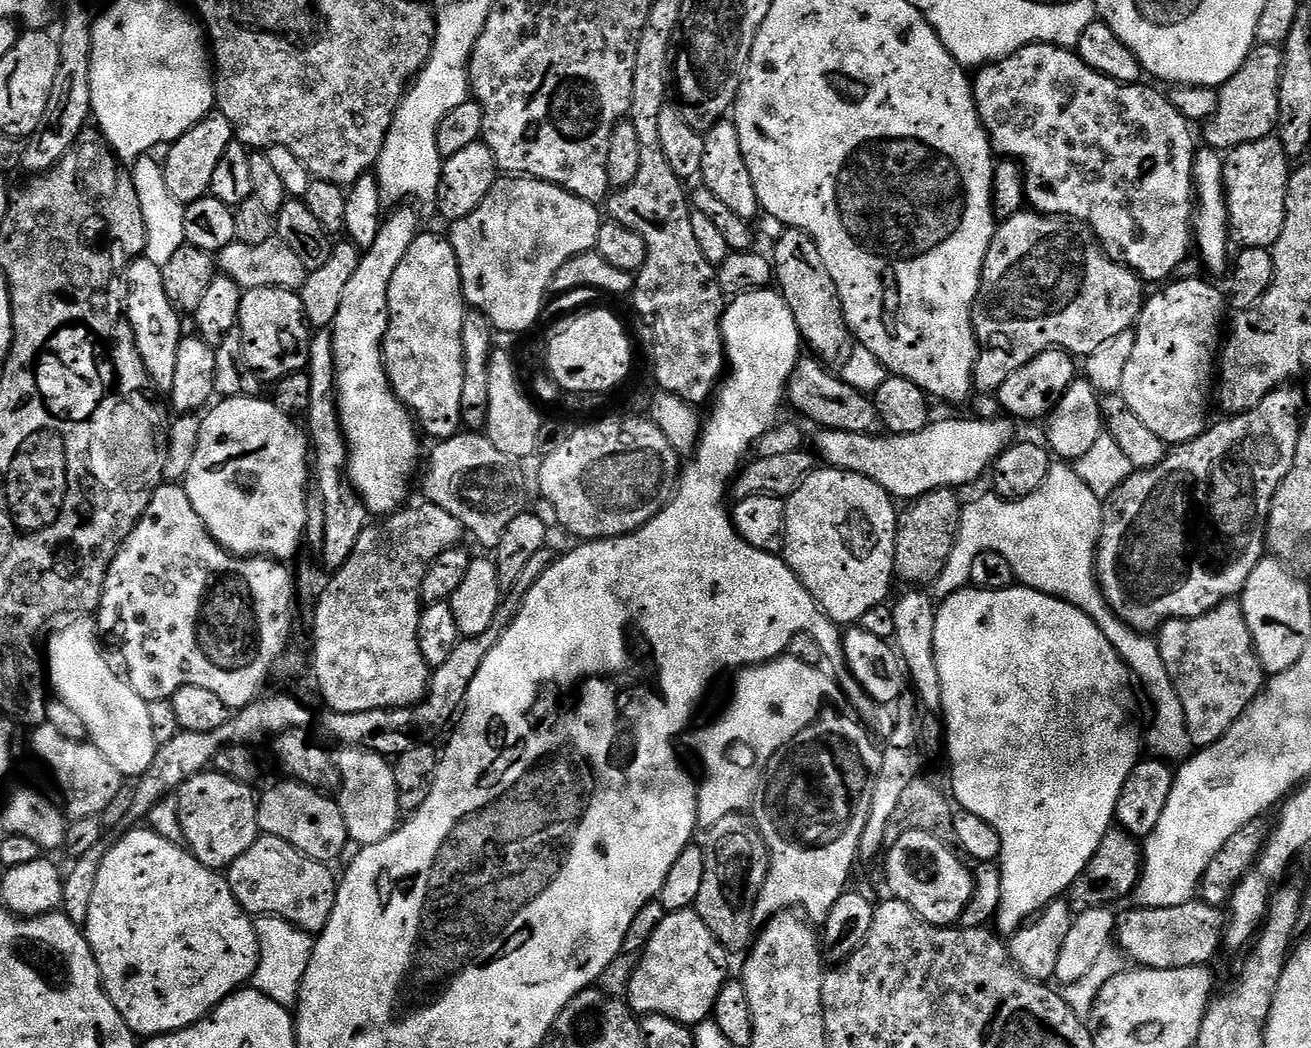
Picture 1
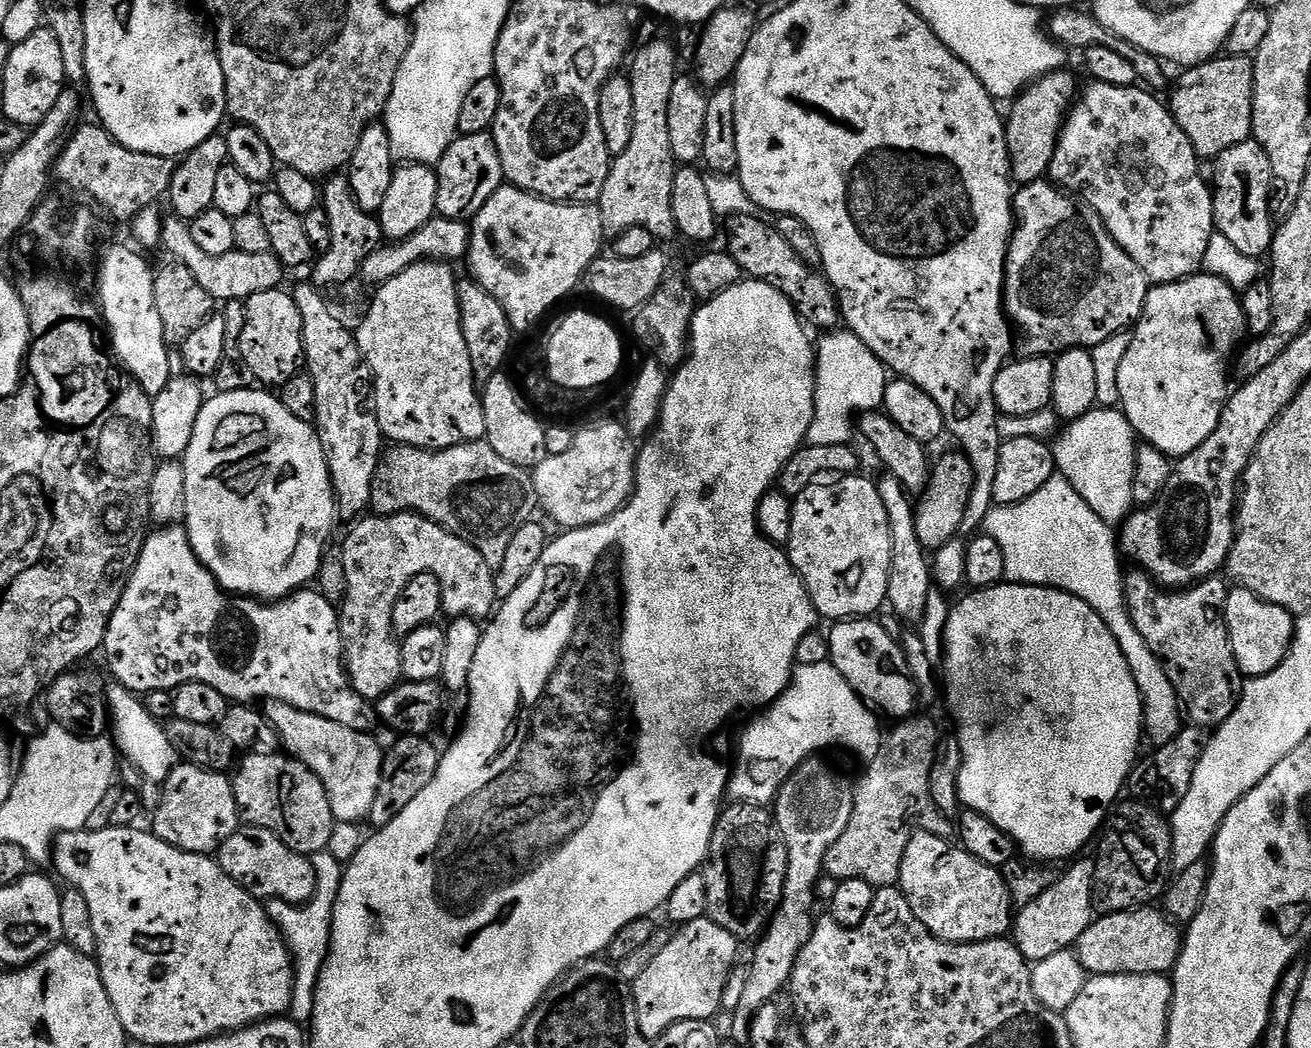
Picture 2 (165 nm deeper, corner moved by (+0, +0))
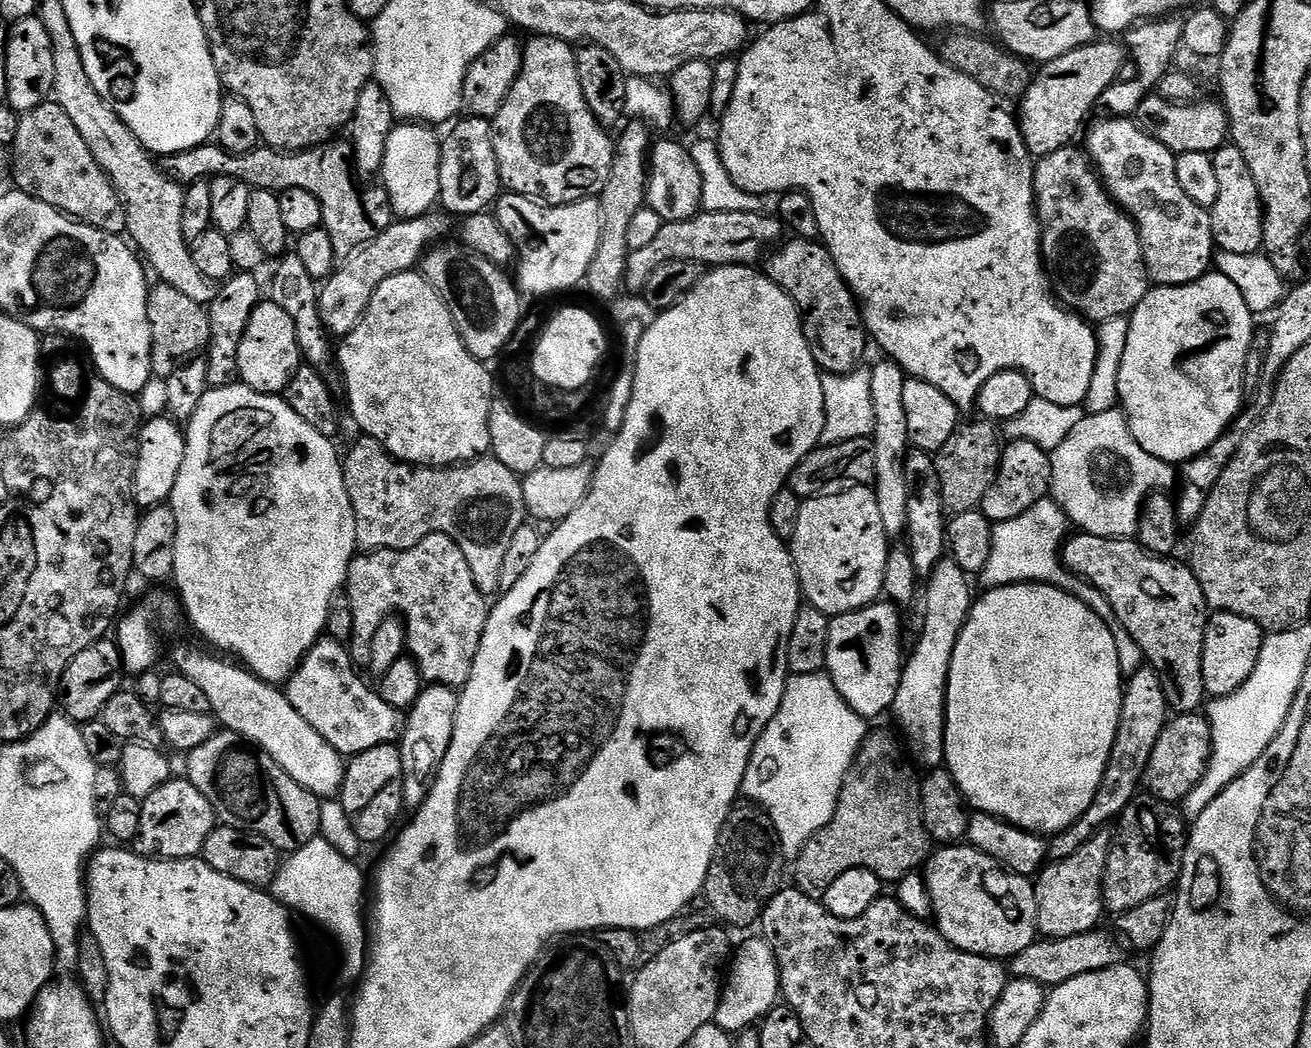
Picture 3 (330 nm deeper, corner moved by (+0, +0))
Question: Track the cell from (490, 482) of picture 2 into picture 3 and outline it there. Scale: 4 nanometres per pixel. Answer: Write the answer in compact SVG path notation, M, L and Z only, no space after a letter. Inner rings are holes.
M363 434L357 437L342 460L346 490L354 510L357 549L405 552L418 546L425 536L448 536L465 554L473 582L481 594L495 597L500 592L506 549L515 532L526 523L521 477L494 458L451 468L403 464L389 456L374 438Z

